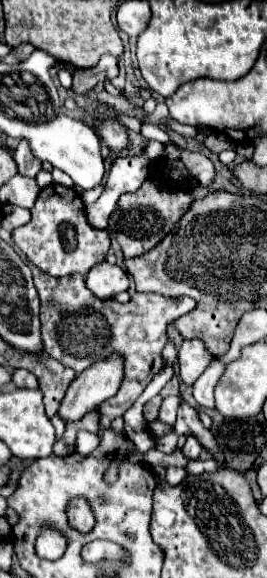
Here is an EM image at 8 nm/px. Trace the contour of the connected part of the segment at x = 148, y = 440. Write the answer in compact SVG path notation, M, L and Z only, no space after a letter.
M124 424L125 434L130 438L143 455L148 450L155 447L155 438L148 431L135 432L128 424Z

